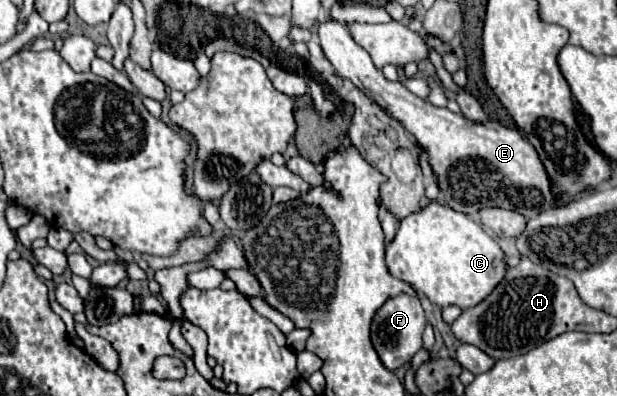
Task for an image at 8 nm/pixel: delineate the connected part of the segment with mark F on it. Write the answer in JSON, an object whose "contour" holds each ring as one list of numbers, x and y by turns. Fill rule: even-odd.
{"contour":[[395,296,391,300,387,300,379,312,373,318,371,324,371,340,373,340,373,348,377,350,381,362,385,364,387,370,397,370,405,364,411,362,411,358,415,356,415,352,423,346,423,328,425,328,427,320,421,308,419,298,415,296]]}

